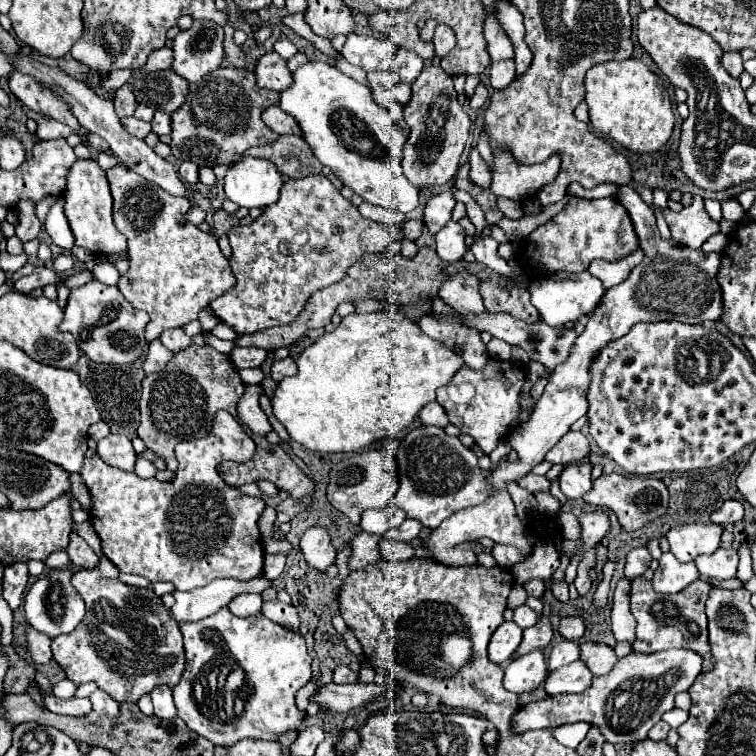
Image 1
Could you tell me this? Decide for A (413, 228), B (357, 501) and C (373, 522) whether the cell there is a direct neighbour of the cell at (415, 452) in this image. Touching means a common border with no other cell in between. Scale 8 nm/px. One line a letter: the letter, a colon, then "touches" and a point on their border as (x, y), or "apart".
A: apart
B: touches (396, 461)
C: touches (400, 508)

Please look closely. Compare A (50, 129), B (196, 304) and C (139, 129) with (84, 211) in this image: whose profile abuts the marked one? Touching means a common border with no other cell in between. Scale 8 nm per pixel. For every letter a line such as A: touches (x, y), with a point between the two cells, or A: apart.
A: apart
B: touches (112, 211)
C: apart

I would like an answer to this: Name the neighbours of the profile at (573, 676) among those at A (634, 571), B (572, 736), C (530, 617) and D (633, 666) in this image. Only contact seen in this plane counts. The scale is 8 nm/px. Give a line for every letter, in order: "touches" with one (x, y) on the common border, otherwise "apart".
A: apart
B: apart
C: apart
D: touches (572, 692)

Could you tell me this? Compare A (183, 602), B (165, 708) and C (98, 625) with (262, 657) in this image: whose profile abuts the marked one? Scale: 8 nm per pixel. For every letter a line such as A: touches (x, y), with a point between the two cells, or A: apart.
A: touches (202, 617)
B: touches (174, 701)
C: touches (184, 656)

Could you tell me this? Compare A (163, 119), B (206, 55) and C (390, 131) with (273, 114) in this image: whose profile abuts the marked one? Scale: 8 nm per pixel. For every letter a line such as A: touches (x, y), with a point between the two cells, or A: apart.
A: apart
B: apart
C: touches (292, 116)

